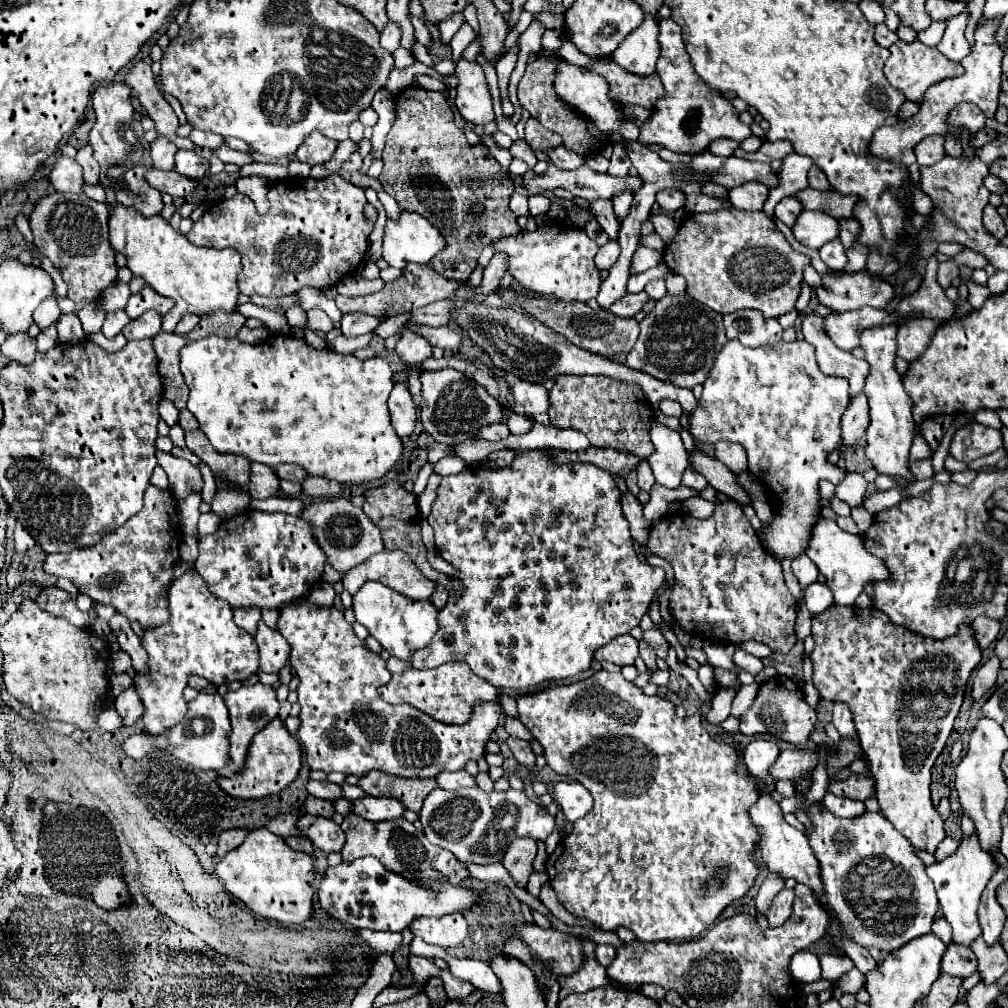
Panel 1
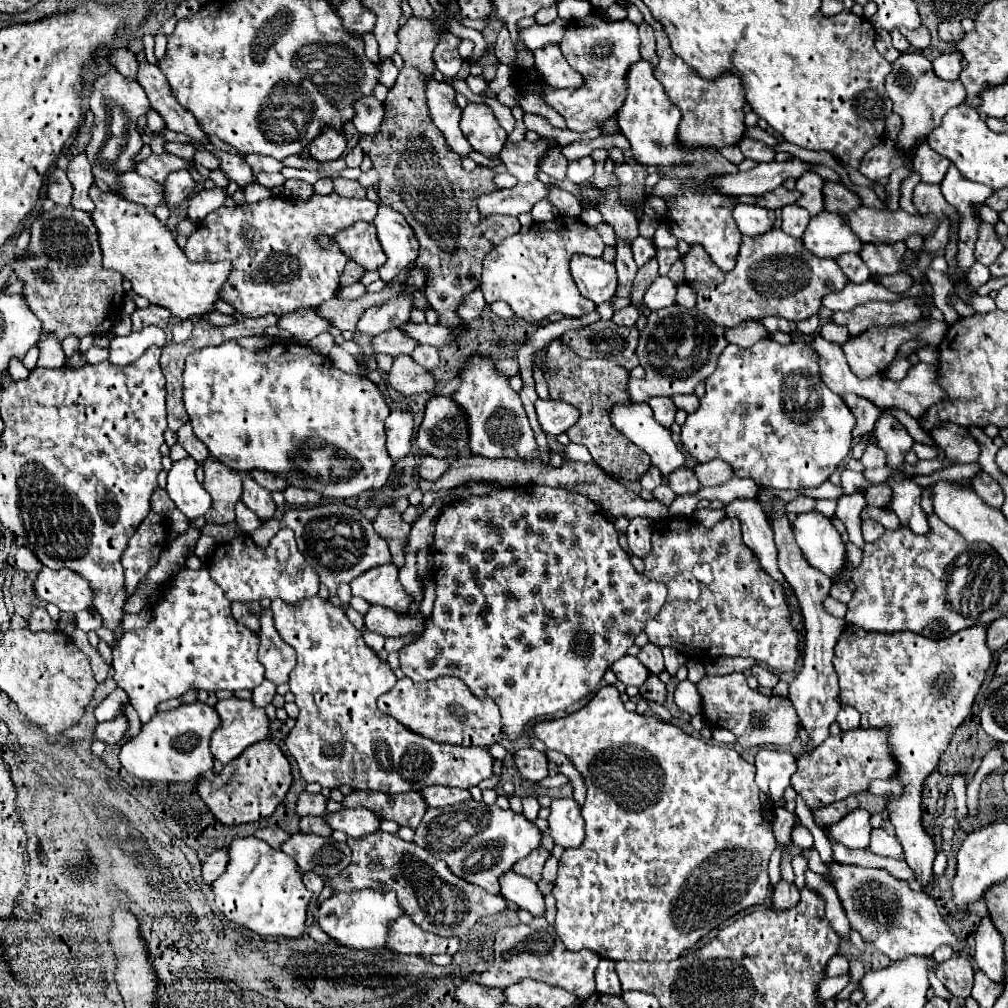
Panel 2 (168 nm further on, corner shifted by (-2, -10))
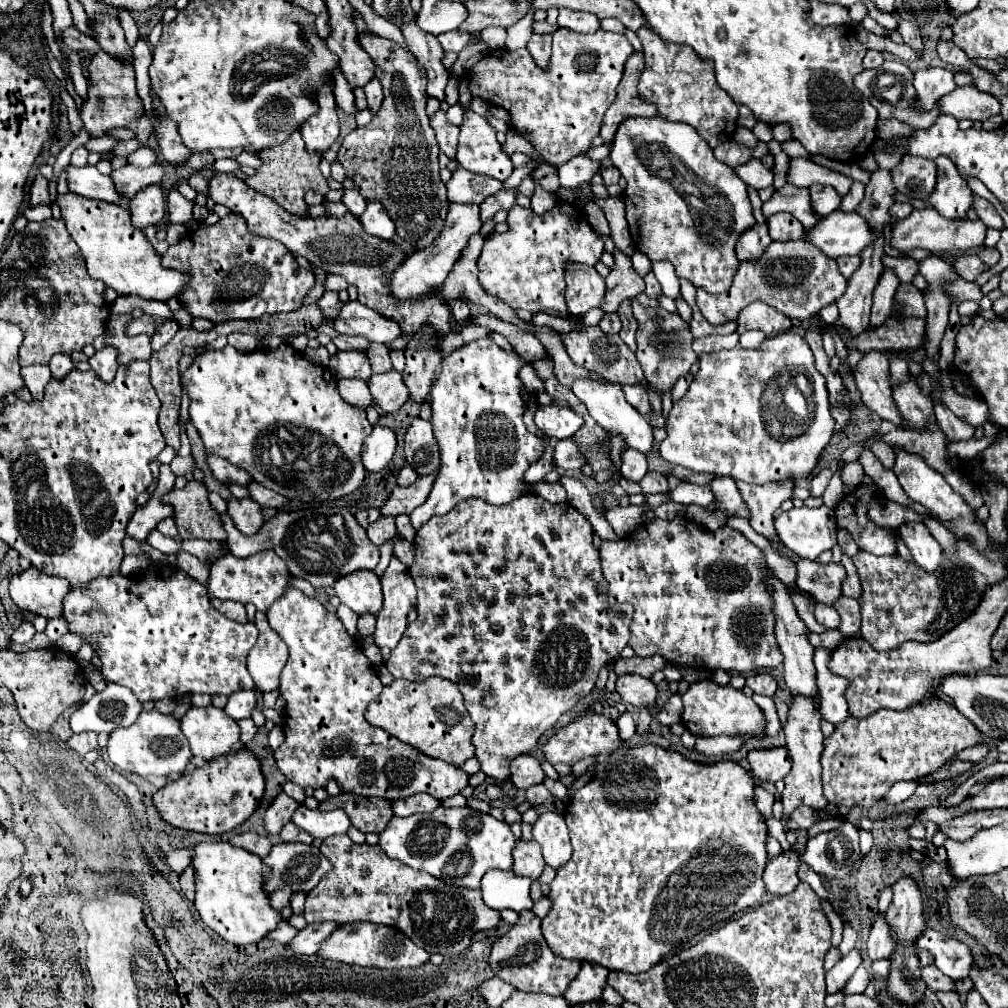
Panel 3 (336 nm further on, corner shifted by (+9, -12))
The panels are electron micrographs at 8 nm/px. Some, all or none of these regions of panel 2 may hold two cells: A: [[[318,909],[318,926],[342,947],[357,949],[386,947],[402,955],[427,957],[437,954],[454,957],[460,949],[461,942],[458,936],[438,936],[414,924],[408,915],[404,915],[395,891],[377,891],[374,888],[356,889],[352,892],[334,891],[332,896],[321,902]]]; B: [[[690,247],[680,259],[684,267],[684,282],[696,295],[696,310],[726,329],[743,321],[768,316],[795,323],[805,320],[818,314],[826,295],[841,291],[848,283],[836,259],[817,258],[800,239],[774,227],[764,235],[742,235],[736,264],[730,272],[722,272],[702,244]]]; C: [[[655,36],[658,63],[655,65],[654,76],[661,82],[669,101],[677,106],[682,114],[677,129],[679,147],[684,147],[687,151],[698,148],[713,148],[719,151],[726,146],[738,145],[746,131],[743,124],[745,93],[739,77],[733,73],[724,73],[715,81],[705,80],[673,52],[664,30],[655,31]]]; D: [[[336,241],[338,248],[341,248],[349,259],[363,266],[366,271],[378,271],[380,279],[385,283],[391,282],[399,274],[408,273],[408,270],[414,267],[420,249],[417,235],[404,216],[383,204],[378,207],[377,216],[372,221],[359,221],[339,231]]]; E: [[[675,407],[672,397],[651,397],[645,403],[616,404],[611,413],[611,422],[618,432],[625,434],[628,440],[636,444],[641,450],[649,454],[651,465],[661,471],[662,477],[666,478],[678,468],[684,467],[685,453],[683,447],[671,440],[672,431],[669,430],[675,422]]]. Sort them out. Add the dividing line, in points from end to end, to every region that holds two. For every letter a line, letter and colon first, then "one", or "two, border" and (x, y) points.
A: two, border (403, 915), (401, 914), (389, 925), (389, 933), (385, 940), (386, 946)
B: one
C: one
D: two, border (372, 220), (385, 257), (378, 270)
E: two, border (647, 402), (652, 409), (653, 416), (668, 429)

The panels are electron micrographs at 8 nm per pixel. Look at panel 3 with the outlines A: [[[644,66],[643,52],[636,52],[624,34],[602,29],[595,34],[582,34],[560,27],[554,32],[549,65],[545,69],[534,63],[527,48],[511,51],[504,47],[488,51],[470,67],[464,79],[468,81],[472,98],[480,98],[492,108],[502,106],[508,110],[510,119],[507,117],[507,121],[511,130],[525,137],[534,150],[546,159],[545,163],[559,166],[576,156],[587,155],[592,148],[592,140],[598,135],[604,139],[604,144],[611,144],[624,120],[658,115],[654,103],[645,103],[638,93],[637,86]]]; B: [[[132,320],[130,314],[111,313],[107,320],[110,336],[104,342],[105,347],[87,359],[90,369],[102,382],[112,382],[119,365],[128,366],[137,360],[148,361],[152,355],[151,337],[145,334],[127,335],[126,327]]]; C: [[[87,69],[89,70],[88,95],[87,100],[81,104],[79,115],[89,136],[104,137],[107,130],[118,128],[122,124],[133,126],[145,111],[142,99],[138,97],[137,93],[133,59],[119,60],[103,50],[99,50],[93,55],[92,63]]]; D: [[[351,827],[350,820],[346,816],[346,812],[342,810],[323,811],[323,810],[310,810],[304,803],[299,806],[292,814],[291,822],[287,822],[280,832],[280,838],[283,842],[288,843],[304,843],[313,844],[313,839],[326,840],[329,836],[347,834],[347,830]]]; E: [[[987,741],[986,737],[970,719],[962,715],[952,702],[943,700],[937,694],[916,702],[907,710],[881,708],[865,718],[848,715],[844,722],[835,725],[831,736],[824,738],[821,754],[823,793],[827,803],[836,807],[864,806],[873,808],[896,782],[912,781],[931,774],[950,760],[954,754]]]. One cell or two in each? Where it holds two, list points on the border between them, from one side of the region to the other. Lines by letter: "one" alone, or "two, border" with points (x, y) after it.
A: two, border (634, 50), (624, 64), (622, 76), (616, 87), (615, 97), (601, 119), (599, 134)
B: two, border (105, 346), (110, 345), (116, 350), (118, 365)
C: one
D: two, border (291, 821), (302, 829), (313, 838)
E: one

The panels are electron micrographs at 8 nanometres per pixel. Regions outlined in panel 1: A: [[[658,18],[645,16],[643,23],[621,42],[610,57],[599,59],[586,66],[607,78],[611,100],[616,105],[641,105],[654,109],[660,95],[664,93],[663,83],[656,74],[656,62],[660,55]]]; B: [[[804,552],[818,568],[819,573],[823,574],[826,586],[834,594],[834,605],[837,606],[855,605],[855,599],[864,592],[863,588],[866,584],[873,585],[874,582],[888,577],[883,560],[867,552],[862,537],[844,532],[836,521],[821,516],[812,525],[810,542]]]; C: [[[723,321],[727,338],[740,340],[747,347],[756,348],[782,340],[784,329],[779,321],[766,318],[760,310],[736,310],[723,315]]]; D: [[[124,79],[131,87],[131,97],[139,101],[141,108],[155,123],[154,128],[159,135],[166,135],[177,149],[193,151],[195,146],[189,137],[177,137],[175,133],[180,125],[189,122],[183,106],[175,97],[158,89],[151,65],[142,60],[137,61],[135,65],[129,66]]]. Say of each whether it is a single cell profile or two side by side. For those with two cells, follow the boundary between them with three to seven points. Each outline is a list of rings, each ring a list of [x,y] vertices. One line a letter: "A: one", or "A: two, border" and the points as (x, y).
A: two, border (609, 58), (621, 68), (637, 76), (648, 76), (653, 72), (655, 73)
B: one
C: one
D: two, border (164, 93), (164, 98), (180, 124)

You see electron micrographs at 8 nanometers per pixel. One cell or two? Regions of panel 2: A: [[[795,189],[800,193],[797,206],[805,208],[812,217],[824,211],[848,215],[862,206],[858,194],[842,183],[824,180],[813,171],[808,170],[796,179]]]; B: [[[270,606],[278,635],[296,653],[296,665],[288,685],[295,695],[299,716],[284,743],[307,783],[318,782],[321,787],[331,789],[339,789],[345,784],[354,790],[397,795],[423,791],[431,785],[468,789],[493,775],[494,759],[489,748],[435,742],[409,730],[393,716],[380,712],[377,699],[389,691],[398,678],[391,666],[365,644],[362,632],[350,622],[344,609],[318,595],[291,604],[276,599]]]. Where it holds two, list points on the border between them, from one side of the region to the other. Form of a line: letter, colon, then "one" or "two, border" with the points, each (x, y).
A: two, border (824, 180), (823, 195), (824, 210)
B: one

